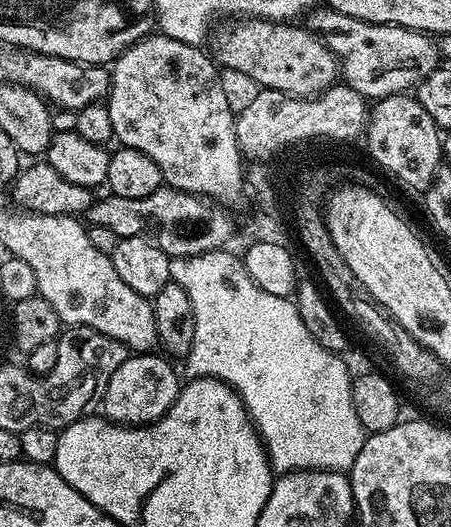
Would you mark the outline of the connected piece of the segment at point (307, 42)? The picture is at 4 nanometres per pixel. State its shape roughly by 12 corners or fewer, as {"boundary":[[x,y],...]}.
{"boundary":[[229,18],[215,60],[261,88],[312,98],[339,80],[308,27]]}

